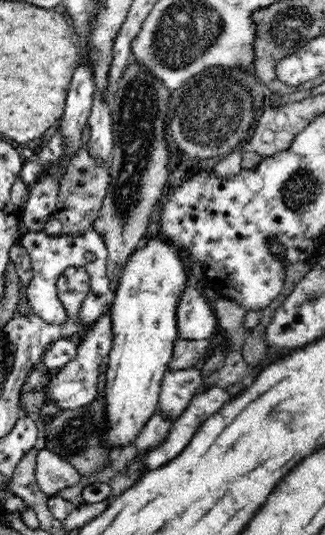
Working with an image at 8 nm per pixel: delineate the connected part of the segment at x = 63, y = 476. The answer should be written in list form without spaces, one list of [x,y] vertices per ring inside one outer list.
[[[46,447],[40,450],[36,461],[36,482],[47,496],[56,496],[64,488],[81,481],[78,470]]]

